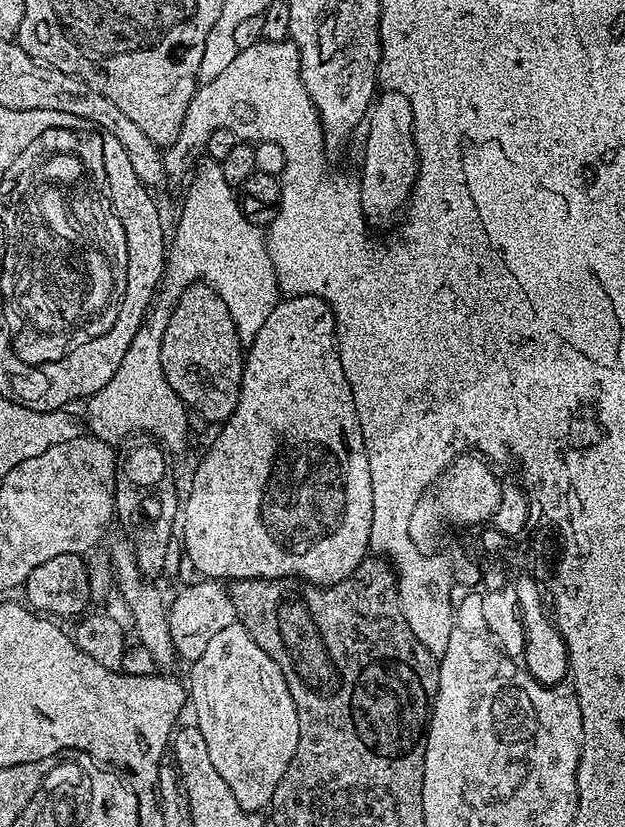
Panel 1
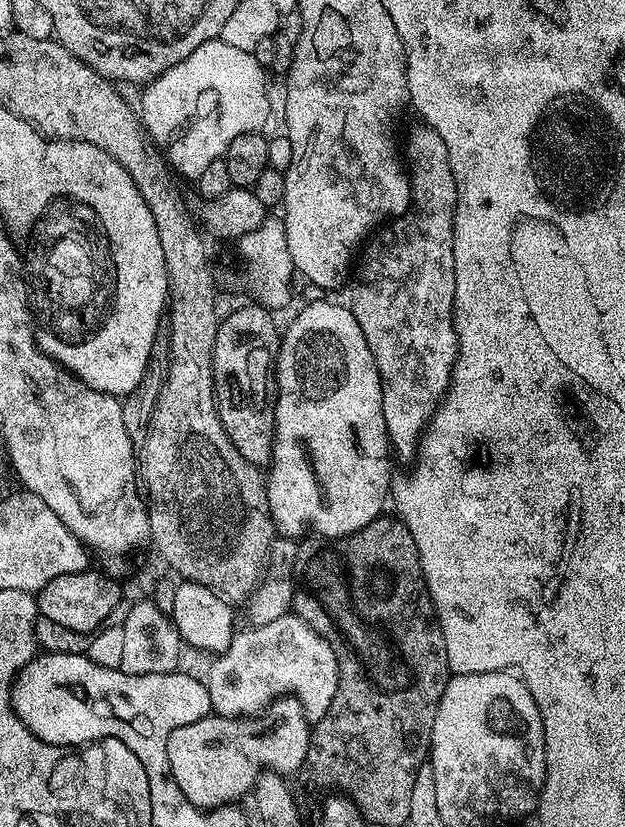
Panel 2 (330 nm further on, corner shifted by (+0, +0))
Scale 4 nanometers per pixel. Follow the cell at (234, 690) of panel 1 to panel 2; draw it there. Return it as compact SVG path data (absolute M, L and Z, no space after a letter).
M289 614L277 618L275 622L266 622L245 627L245 632L237 631L232 637L230 646L219 653L206 675L208 693L212 703L212 712L217 716L244 716L261 711L265 705L271 704L278 696L293 694L302 702L306 718L310 722L318 721L326 710L330 710L330 702L334 702L334 694L338 690L338 662L334 658L334 650L330 650L330 642L322 638L304 621L301 616Z

